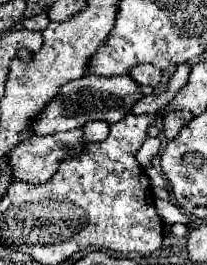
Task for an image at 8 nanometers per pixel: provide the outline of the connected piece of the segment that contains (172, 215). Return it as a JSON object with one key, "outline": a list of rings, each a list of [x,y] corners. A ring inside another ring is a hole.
{"outline":[[[155,198],[155,208],[157,208],[157,214],[159,214],[167,224],[177,224],[177,222],[189,224],[189,216],[181,214],[181,210],[179,210],[173,202],[169,202],[169,200],[159,200],[159,198]]]}

